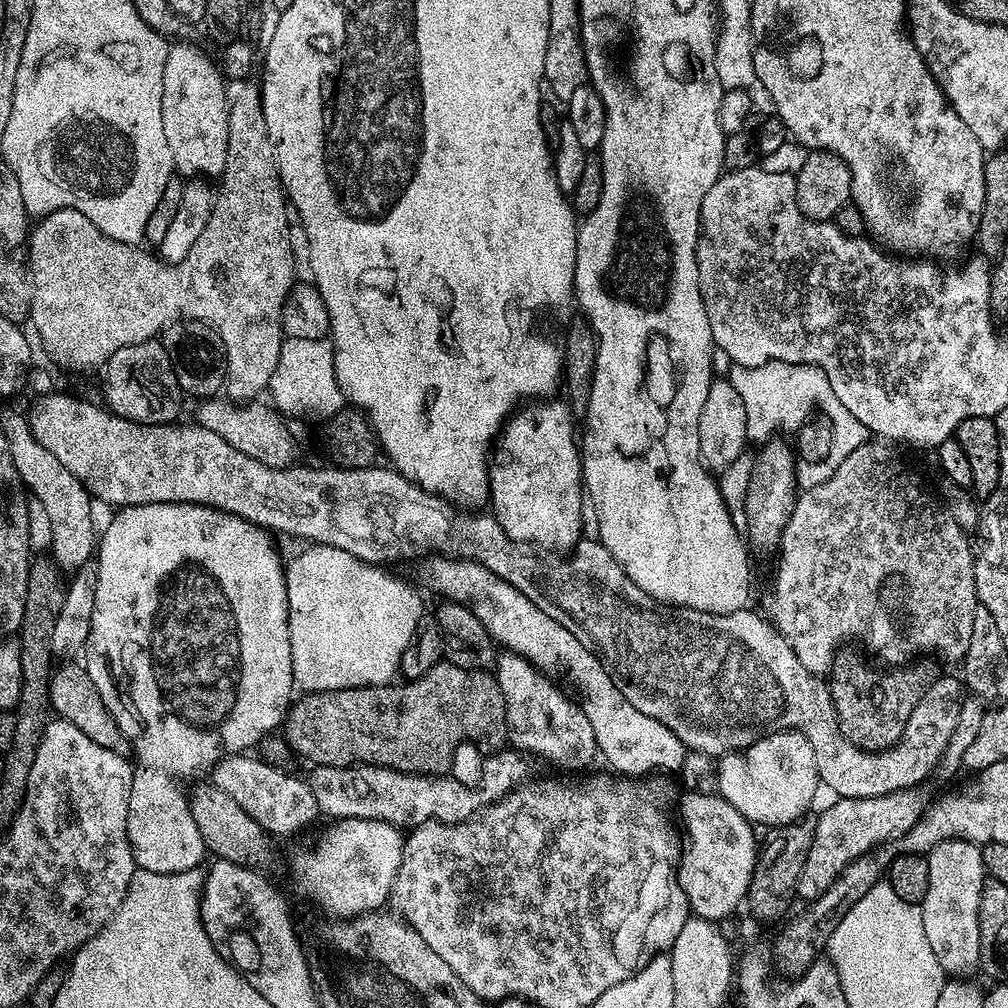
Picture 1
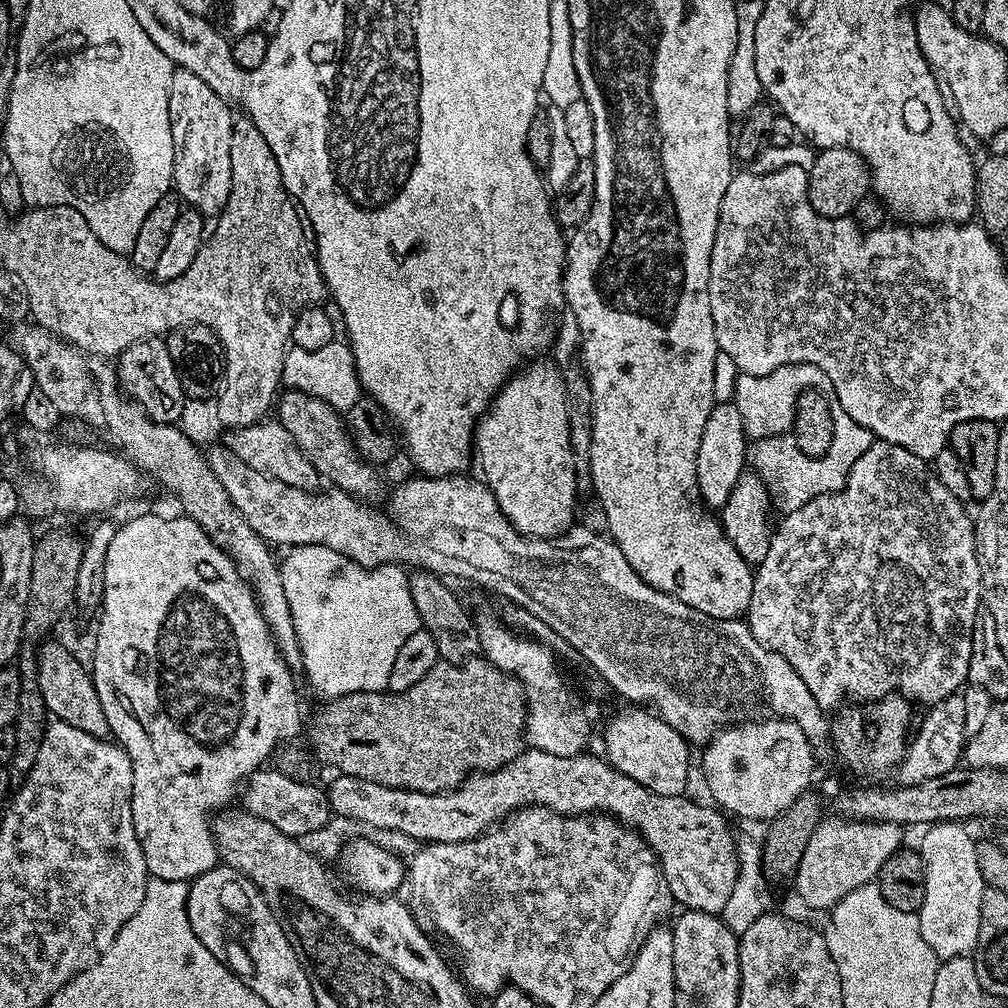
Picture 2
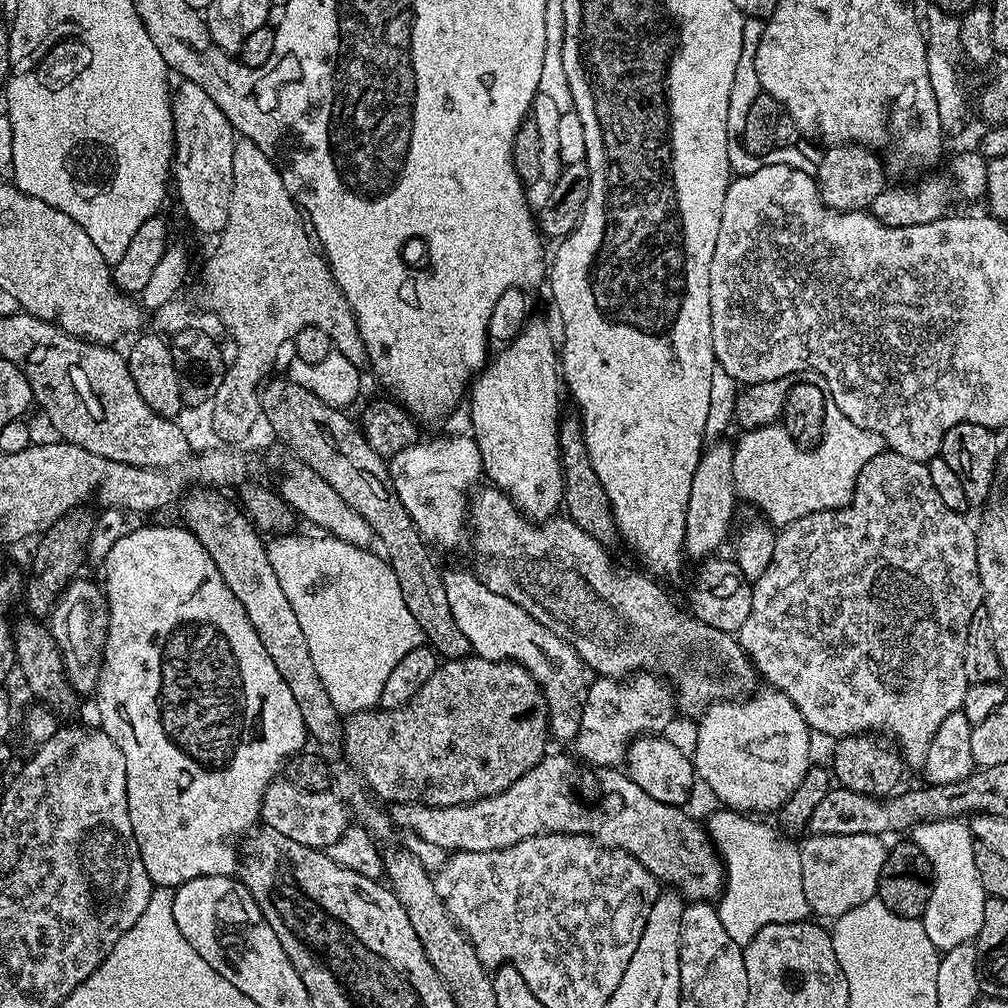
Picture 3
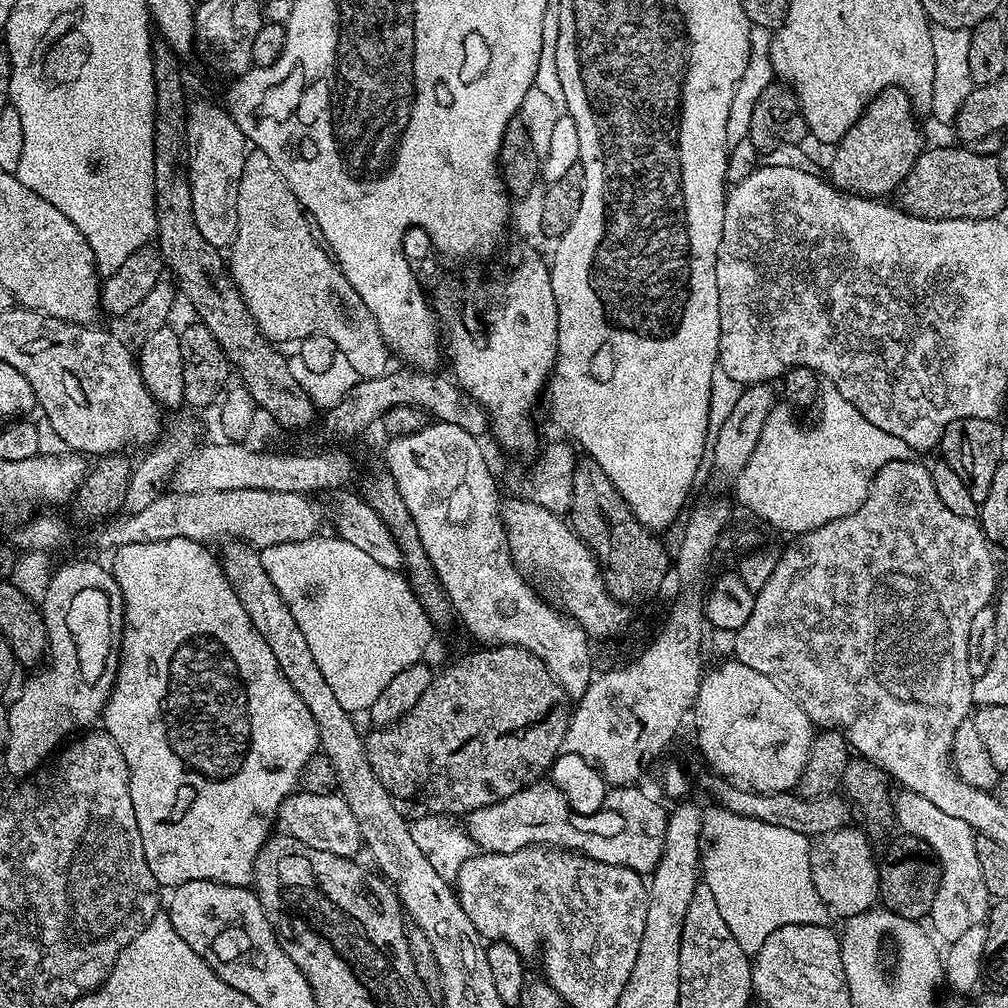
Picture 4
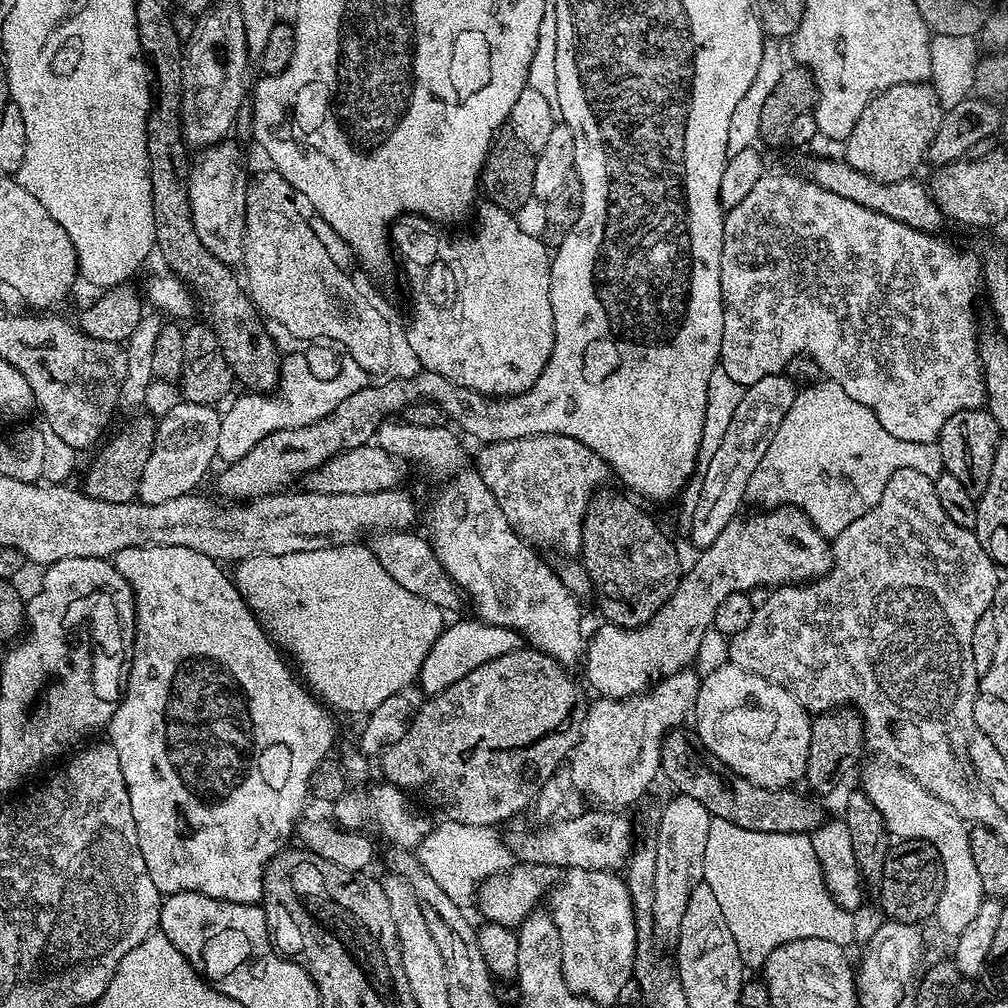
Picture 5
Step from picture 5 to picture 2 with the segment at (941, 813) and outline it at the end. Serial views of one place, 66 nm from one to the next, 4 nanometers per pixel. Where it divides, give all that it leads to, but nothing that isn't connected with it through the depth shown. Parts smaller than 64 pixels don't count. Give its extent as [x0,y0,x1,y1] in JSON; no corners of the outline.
[918,822,986,960]

